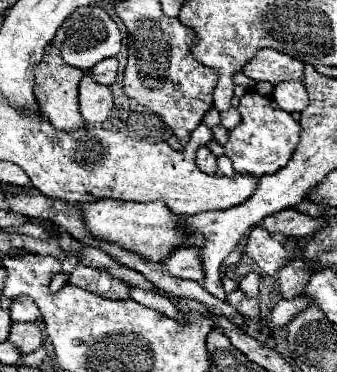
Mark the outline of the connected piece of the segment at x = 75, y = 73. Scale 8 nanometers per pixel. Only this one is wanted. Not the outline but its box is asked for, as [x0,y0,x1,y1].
[34,44,86,132]

